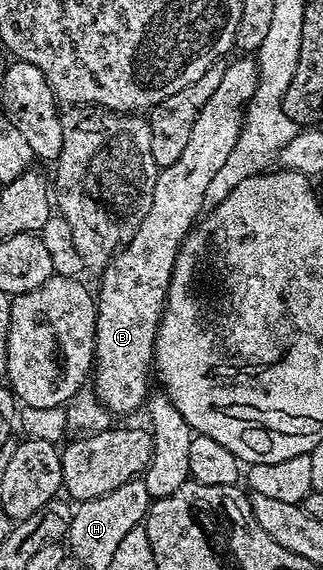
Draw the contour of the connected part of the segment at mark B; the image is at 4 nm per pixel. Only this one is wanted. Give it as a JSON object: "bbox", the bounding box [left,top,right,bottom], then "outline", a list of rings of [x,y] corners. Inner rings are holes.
{"bbox":[94,58,260,414],"outline":[[[240,58],[225,67],[218,90],[200,108],[186,142],[186,150],[174,166],[159,169],[154,198],[142,226],[115,258],[99,273],[100,292],[96,296],[96,354],[94,391],[100,403],[113,414],[136,412],[145,407],[150,395],[148,375],[154,372],[156,331],[180,246],[205,211],[204,195],[210,178],[230,158],[234,142],[244,125],[244,110],[260,81],[260,71],[252,58]]]}

